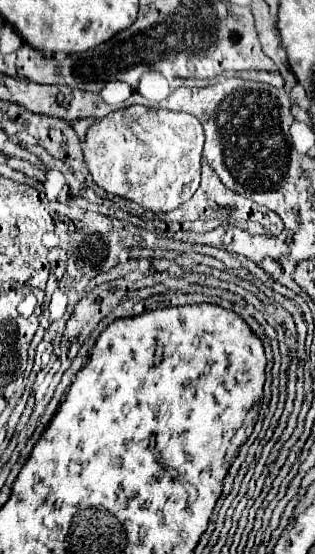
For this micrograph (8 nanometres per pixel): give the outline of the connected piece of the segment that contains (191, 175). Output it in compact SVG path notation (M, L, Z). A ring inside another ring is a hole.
M131 105L127 109L109 113L87 131L83 155L93 181L101 189L113 195L127 197L155 213L167 213L183 205L199 189L201 149L203 149L203 127L193 115L179 113L179 111L149 109L143 105Z

